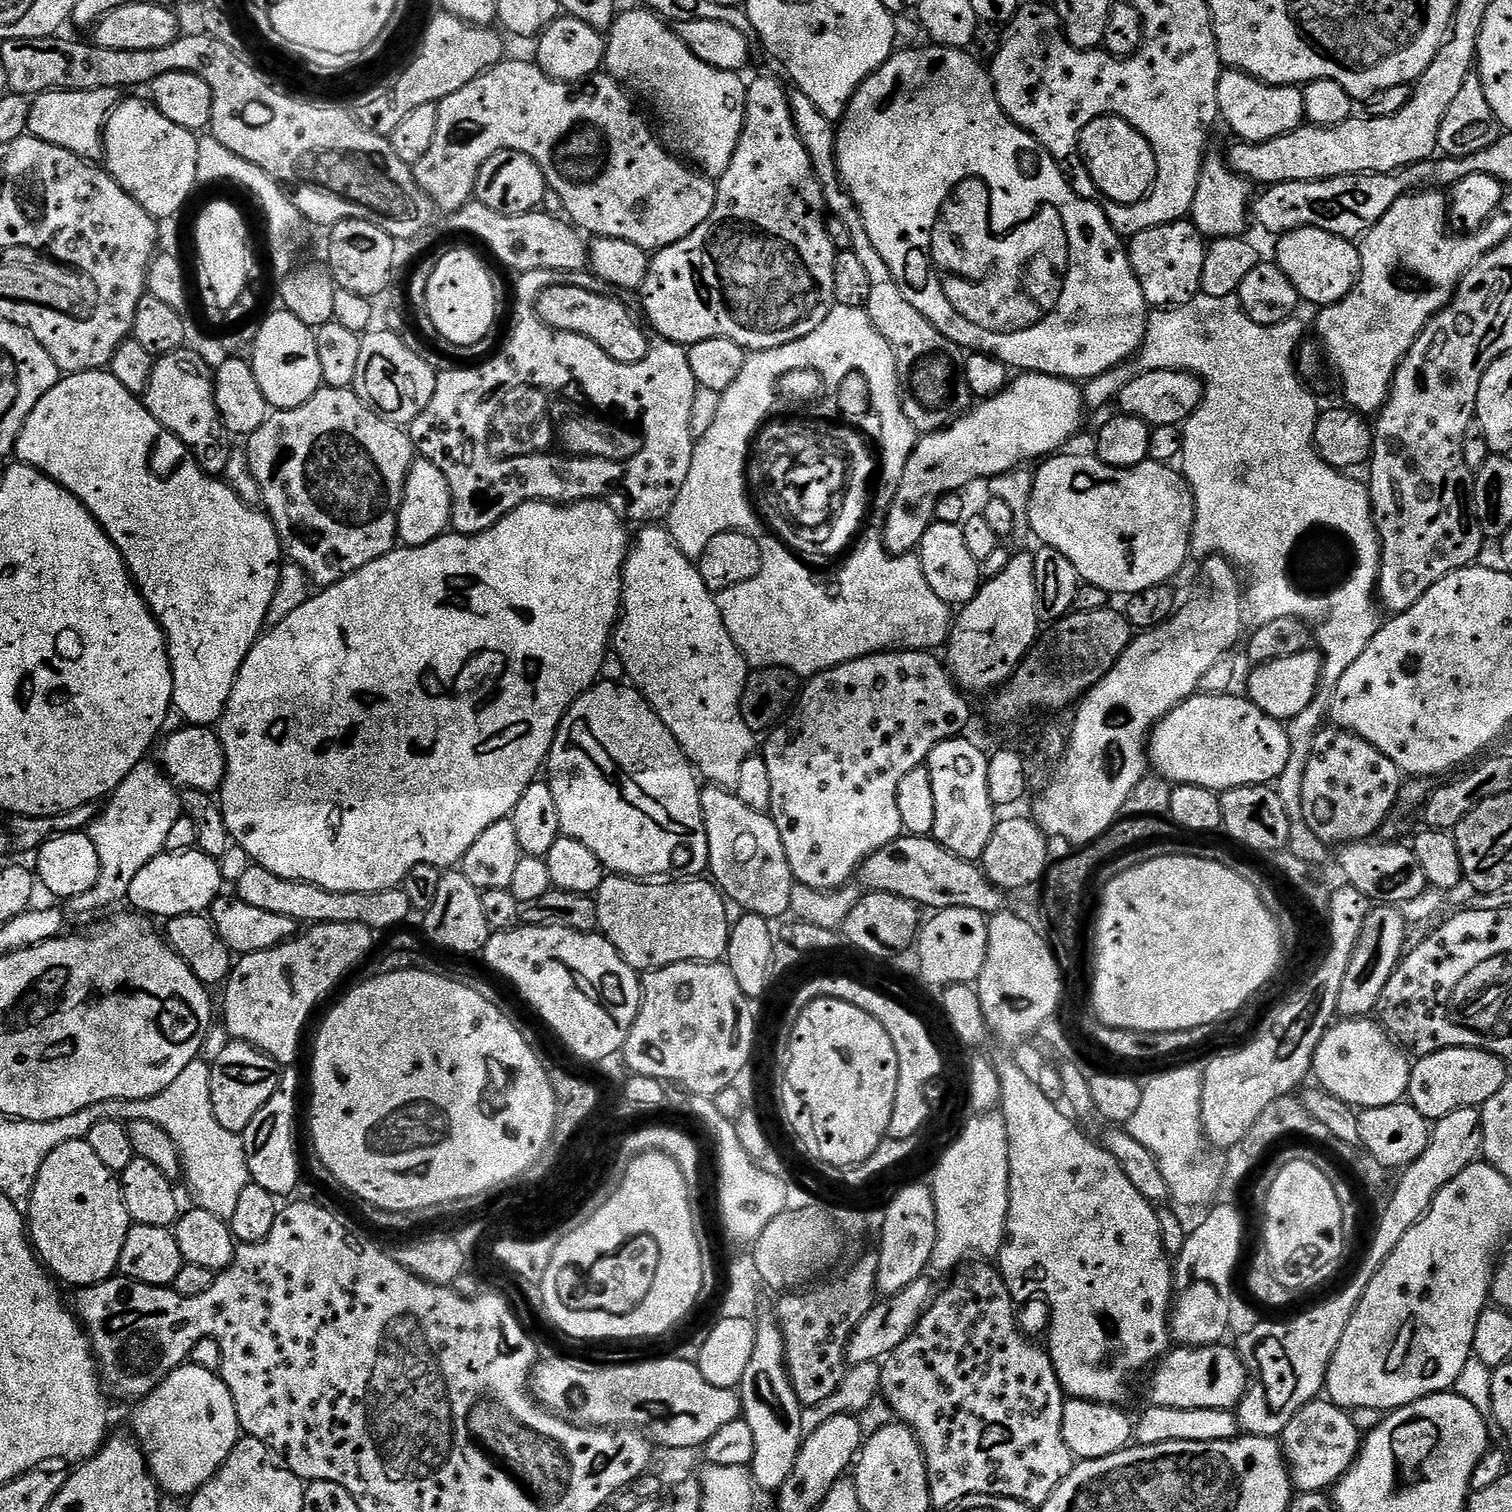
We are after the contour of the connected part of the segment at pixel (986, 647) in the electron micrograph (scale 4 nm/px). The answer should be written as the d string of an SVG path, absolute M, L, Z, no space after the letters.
M1017 551L1010 562L1006 562L1006 570L1002 570L998 578L984 580L972 601L959 609L946 645L946 667L952 679L968 694L988 692L991 688L999 689L1007 684L1015 674L1016 667L1036 647L1042 632L1040 624L1042 625L1040 607L1036 605L1036 557L1031 551Z

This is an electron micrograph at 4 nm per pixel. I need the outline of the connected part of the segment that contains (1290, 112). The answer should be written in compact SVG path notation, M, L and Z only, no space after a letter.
M1228 68L1221 71L1218 78L1218 110L1219 119L1228 123L1230 131L1236 135L1237 141L1246 144L1261 144L1270 142L1282 134L1290 134L1305 123L1304 119L1304 89L1295 84L1267 84L1250 74L1241 72L1238 68Z

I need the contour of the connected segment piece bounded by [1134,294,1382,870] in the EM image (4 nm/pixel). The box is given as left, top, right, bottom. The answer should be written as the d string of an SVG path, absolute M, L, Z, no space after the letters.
M1198 295L1190 302L1185 304L1179 304L1176 308L1169 308L1167 310L1156 310L1151 313L1148 317L1148 325L1146 326L1146 332L1144 334L1144 340L1140 343L1140 350L1136 353L1134 357L1134 364L1137 364L1137 369L1140 370L1174 370L1176 372L1191 372L1193 376L1199 376L1204 385L1204 401L1196 407L1194 414L1188 420L1184 421L1182 425L1182 431L1184 437L1182 438L1182 450L1180 451L1180 459L1178 461L1179 471L1182 473L1185 480L1187 480L1188 485L1192 487L1192 497L1194 497L1194 526L1192 527L1192 547L1190 549L1191 555L1193 557L1200 556L1199 558L1207 558L1209 556L1222 556L1224 559L1232 563L1233 568L1239 570L1242 573L1243 579L1246 581L1246 612L1250 617L1251 623L1253 620L1253 625L1259 626L1265 624L1266 622L1274 622L1274 618L1298 618L1304 621L1309 628L1312 629L1314 633L1315 643L1318 645L1319 651L1322 653L1322 663L1320 666L1320 686L1316 690L1316 696L1310 702L1310 706L1306 706L1306 710L1302 710L1302 714L1298 714L1290 721L1290 727L1288 728L1288 737L1290 738L1290 758L1286 762L1286 770L1282 770L1282 774L1279 778L1274 781L1274 787L1278 798L1282 798L1282 806L1286 810L1286 818L1290 818L1290 838L1288 839L1287 851L1294 857L1298 858L1302 862L1306 862L1311 868L1320 870L1323 869L1322 866L1328 860L1328 852L1330 852L1329 845L1322 842L1322 838L1318 838L1318 834L1314 834L1314 830L1310 830L1310 826L1306 826L1306 814L1302 814L1302 781L1306 779L1306 766L1310 762L1310 754L1312 753L1312 747L1314 746L1314 738L1316 735L1325 727L1326 721L1328 720L1328 711L1330 710L1330 702L1332 701L1332 695L1334 690L1338 690L1338 682L1342 678L1342 674L1346 674L1346 670L1350 670L1350 666L1356 661L1360 655L1362 655L1362 650L1366 650L1366 646L1370 646L1370 638L1374 638L1374 634L1378 629L1380 629L1382 623L1381 613L1378 611L1378 600L1376 597L1376 579L1380 573L1380 536L1376 533L1376 524L1372 520L1372 499L1368 493L1367 483L1361 482L1360 484L1356 480L1351 480L1351 475L1345 474L1341 469L1331 468L1326 462L1320 460L1320 455L1316 452L1316 447L1314 446L1314 426L1316 425L1316 417L1320 415L1322 408L1321 405L1316 405L1316 400L1312 397L1312 392L1303 384L1300 379L1302 379L1301 373L1298 371L1298 349L1302 343L1302 337L1300 335L1304 332L1304 324L1297 318L1289 318L1278 322L1277 324L1259 324L1251 320L1244 312L1244 308L1240 304L1239 295L1227 296L1226 298L1210 298L1206 295Z

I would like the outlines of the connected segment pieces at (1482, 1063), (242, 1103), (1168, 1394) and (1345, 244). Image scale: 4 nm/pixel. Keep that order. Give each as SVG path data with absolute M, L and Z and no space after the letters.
M1447 1048L1419 1057L1412 1064L1406 1100L1414 1106L1414 1110L1418 1110L1418 1114L1425 1116L1429 1122L1435 1122L1446 1118L1446 1114L1454 1114L1454 1110L1459 1108L1480 1108L1487 1100L1494 1098L1494 1094L1498 1094L1498 1090L1502 1090L1502 1086L1509 1079L1509 1065L1494 1053L1481 1048Z
M229 1039L226 1050L210 1064L210 1102L214 1118L218 1118L226 1130L242 1134L246 1126L254 1122L254 1114L270 1102L270 1094L278 1090L281 1071L282 1066L262 1050L241 1040Z
M1227 1343L1207 1344L1205 1348L1176 1346L1164 1353L1151 1369L1152 1381L1148 1384L1148 1396L1158 1408L1177 1408L1178 1410L1232 1410L1239 1405L1244 1391L1248 1388L1248 1368L1244 1365L1235 1347L1227 1348Z
M1299 228L1293 232L1279 237L1276 243L1276 256L1274 262L1294 282L1294 290L1298 290L1301 301L1305 305L1316 304L1315 306L1327 306L1337 304L1356 285L1356 279L1360 277L1360 249L1353 241L1342 238L1338 234L1330 234L1326 230L1317 228Z

